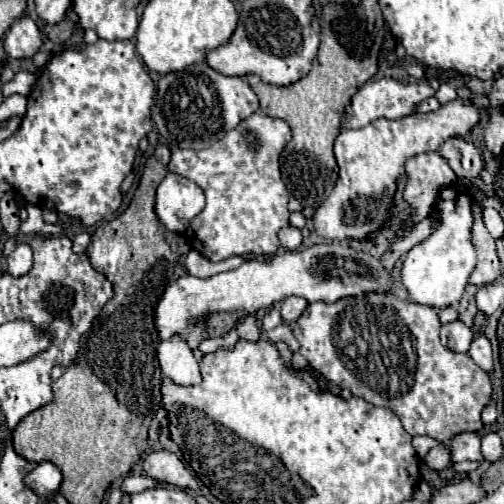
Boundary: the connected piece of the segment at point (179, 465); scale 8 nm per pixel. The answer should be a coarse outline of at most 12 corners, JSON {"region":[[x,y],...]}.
{"region":[[170,451],[144,457],[146,475],[180,489],[198,489],[198,479]]}

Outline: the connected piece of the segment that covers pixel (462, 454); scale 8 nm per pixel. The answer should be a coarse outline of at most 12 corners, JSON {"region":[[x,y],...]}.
{"region":[[480,433],[450,439],[450,463],[482,461]]}

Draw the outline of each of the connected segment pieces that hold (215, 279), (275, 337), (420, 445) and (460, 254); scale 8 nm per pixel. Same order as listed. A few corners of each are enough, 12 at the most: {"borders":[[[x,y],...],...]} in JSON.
{"borders":[[[346,243],[282,251],[156,301],[160,339],[196,349],[290,295],[394,293],[382,261]],[[288,323],[268,331],[272,343],[286,341],[292,351],[300,347]],[[414,437],[412,447],[420,457],[428,449],[436,447],[438,441],[430,437]],[[438,191],[434,233],[404,257],[420,305],[458,305],[472,269],[472,195]]]}

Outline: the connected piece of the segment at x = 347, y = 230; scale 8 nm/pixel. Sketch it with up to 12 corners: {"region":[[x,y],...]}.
{"region":[[456,99],[336,137],[340,167],[314,229],[364,239],[388,217],[404,161],[482,121]]}

